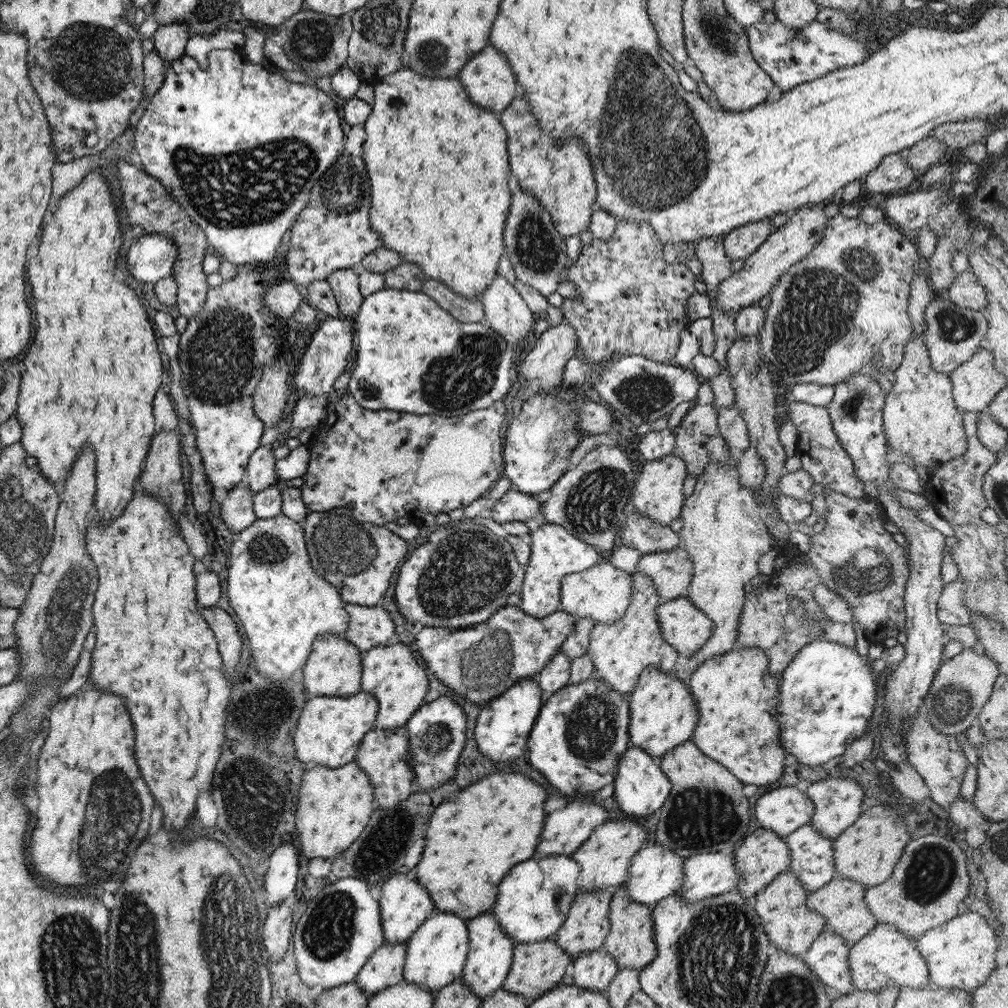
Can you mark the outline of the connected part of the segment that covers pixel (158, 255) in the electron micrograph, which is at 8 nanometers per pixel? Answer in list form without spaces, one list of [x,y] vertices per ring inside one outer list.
[[[145,233],[129,246],[125,264],[140,284],[153,284],[170,275],[177,253],[178,246],[163,233]]]

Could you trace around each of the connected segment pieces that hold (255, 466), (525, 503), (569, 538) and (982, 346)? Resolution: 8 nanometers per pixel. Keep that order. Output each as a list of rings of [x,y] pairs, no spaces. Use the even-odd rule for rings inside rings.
[[[259,446],[247,462],[245,476],[241,483],[247,486],[251,494],[265,490],[276,480],[275,458],[273,458],[272,449],[272,446]]]
[[[510,489],[492,506],[492,519],[499,524],[504,522],[526,522],[539,514],[541,502],[535,496],[521,494]]]
[[[543,523],[536,530],[530,531],[531,539],[529,562],[524,571],[520,587],[521,610],[526,615],[543,618],[559,609],[561,579],[566,574],[583,572],[600,562],[594,546],[569,534],[561,525]]]
[[[981,339],[969,359],[948,373],[952,399],[959,411],[983,411],[1006,386],[1006,378],[994,367],[990,344]]]

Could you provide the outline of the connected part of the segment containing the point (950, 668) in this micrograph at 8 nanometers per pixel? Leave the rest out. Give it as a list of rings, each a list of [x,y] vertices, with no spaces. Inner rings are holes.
[[[979,643],[967,650],[961,649],[955,656],[941,661],[922,700],[922,710],[927,722],[946,735],[963,733],[976,722],[997,676],[997,664],[984,653]]]

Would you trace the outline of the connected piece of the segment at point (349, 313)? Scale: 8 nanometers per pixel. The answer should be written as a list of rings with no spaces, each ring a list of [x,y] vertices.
[[[337,269],[328,274],[326,281],[332,290],[341,317],[352,319],[359,310],[364,296],[358,289],[358,269]]]

